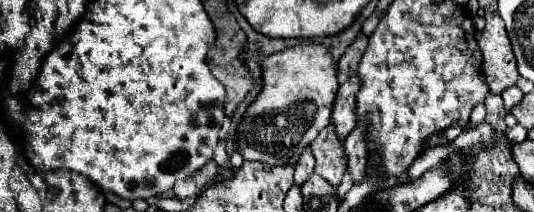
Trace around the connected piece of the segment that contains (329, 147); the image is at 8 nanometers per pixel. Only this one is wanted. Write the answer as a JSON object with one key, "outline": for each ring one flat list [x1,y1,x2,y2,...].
{"outline":[[331,122,327,128,319,132,315,142,311,142,311,152,317,160,315,172,323,176,333,186,341,184,343,172,347,170,347,154,345,154,345,138,335,132,335,124]]}

